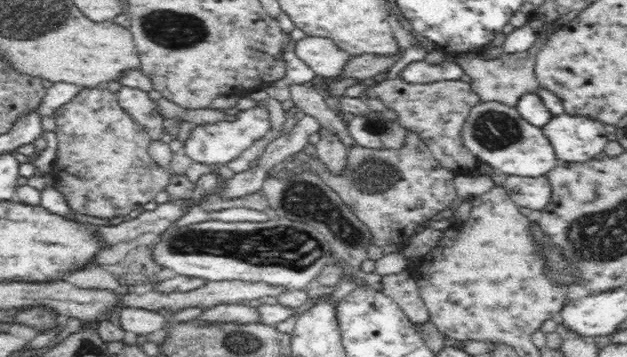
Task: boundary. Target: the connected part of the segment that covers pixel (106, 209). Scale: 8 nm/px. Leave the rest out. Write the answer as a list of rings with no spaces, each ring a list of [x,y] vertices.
[[[105,86],[82,88],[72,101],[54,111],[54,121],[58,150],[51,173],[56,182],[55,188],[70,207],[70,215],[102,219],[138,218],[146,208],[152,206],[156,195],[170,183],[172,172],[169,167],[158,165],[151,156],[151,138],[148,133],[126,114],[116,93],[110,92]]]

